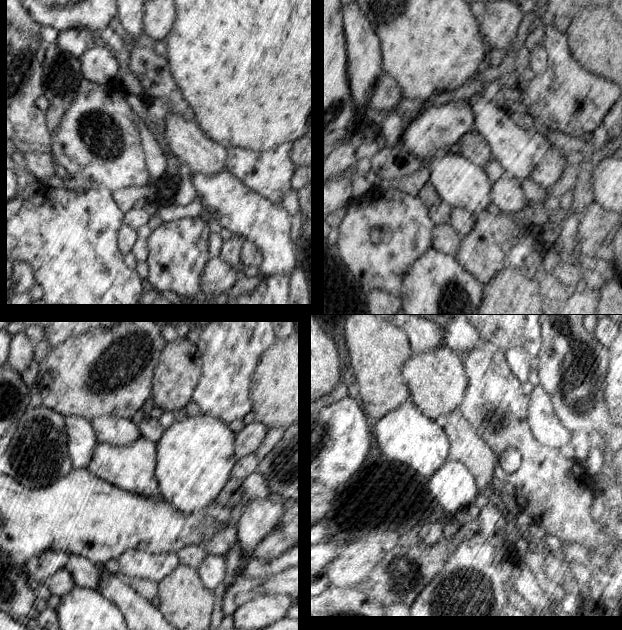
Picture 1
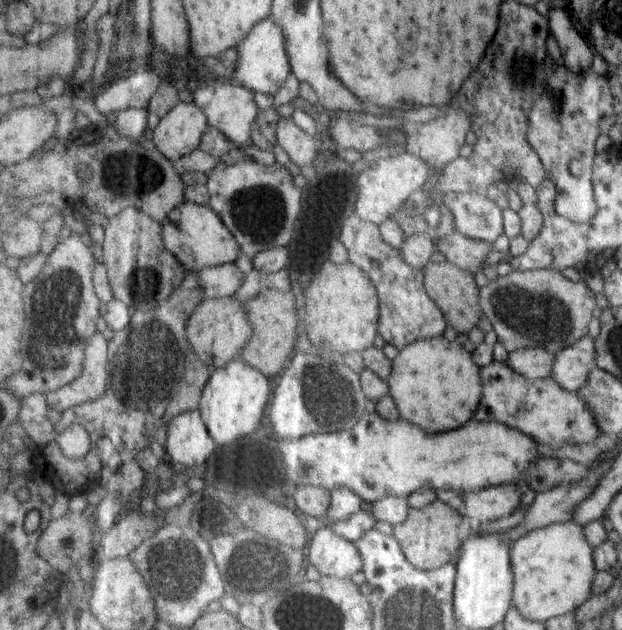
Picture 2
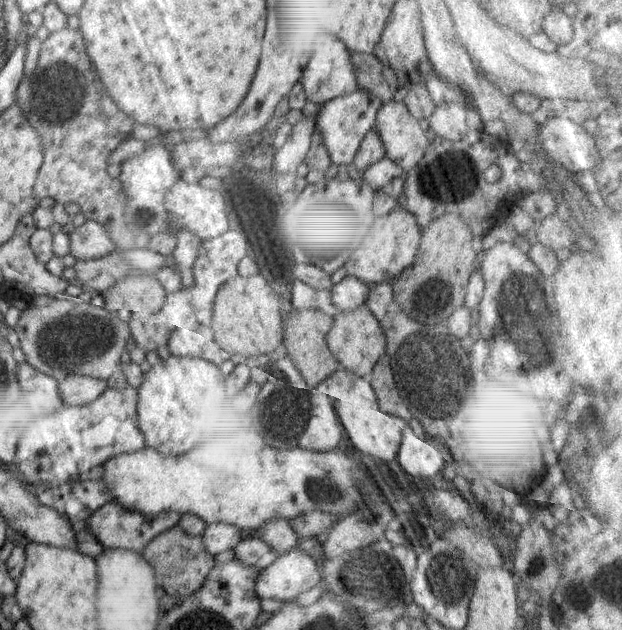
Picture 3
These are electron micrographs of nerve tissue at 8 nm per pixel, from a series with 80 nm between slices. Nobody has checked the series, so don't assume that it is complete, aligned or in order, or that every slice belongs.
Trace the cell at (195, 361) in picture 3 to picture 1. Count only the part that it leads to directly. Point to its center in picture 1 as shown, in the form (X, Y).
(193, 464)

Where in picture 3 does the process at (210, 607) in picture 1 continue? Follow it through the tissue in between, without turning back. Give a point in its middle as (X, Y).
(180, 564)

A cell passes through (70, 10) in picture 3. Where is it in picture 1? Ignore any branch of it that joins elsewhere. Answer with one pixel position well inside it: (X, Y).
(161, 12)

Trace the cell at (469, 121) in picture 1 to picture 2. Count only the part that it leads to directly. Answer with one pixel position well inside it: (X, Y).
(230, 108)

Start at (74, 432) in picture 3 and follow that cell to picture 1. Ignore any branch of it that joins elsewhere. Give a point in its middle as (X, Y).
(133, 469)

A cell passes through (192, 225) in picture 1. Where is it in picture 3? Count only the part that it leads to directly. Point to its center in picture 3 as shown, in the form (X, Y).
(92, 241)

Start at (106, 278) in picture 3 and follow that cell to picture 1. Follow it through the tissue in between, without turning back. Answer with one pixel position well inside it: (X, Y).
(218, 276)

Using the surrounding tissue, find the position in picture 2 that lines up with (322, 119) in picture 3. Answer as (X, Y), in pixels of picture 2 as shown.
(266, 110)

